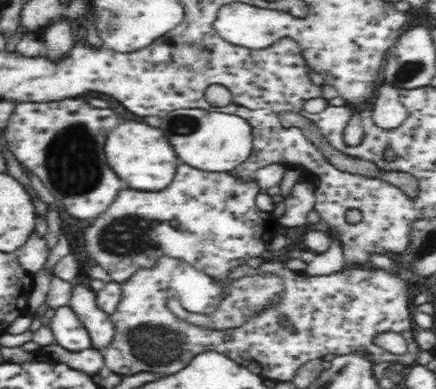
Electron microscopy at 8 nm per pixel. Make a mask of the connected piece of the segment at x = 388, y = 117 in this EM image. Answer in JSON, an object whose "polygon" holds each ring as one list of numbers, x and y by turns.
{"polygon":[[383,82,373,98,371,114,377,126,387,130,397,128,407,115,407,109,400,101,400,91]]}

